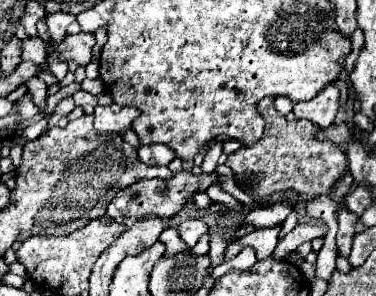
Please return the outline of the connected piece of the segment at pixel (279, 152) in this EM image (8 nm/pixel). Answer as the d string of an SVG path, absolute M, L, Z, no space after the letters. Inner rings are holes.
M264 97L258 103L258 111L266 119L264 137L256 145L242 147L240 151L228 155L226 161L226 165L234 171L236 179L254 179L254 183L248 183L248 187L256 197L270 197L272 193L286 189L308 197L328 195L346 171L344 151L332 141L318 141L318 127L312 121L288 121L284 115L280 115L274 109L274 97Z

